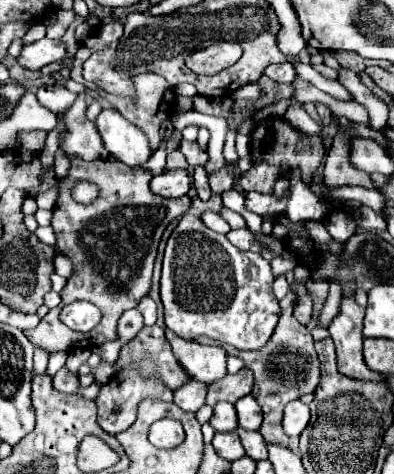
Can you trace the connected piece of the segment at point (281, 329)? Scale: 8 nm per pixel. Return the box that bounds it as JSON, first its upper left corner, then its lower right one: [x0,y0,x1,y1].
[195,290,320,446]

